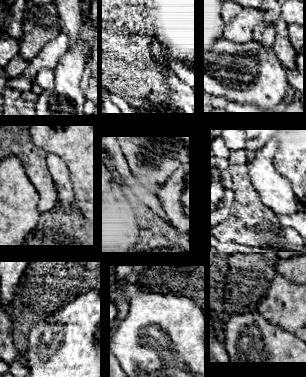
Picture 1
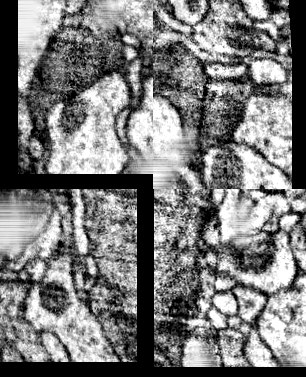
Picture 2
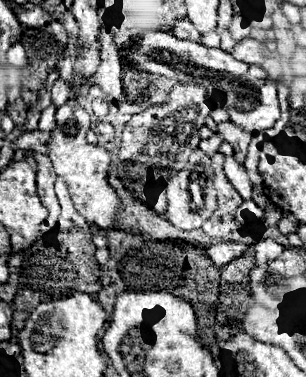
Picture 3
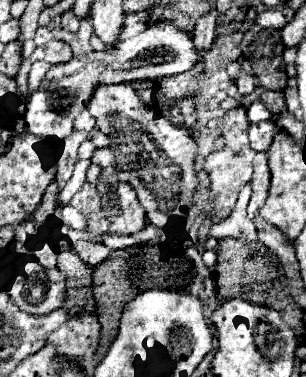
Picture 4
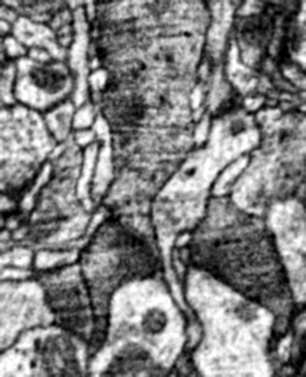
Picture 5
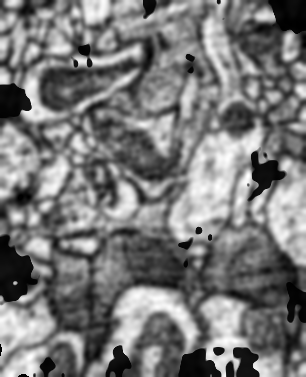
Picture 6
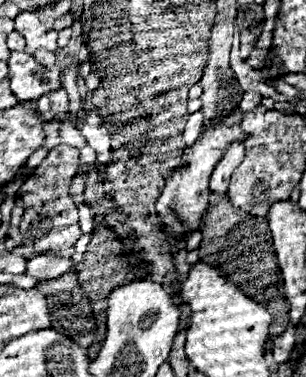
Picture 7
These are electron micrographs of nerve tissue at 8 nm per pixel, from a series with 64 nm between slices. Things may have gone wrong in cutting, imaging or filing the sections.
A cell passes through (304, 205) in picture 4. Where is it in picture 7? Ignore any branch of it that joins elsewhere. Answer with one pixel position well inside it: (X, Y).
(291, 230)

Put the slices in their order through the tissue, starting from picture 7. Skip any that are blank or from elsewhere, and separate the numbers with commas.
7, 5, 2, 1, 6, 3, 4

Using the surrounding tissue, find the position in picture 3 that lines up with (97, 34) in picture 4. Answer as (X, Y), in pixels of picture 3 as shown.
(209, 34)

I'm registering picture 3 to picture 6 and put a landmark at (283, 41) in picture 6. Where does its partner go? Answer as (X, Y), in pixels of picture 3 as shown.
(25, 41)

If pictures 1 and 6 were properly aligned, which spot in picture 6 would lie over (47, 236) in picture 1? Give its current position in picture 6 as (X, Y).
(255, 247)

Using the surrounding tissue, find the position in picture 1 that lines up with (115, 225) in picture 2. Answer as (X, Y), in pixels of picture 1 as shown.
(120, 47)

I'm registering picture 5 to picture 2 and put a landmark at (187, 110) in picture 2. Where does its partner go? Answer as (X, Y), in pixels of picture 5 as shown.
(105, 295)

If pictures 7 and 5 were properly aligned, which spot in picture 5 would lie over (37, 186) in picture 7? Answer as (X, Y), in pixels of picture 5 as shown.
(44, 185)

